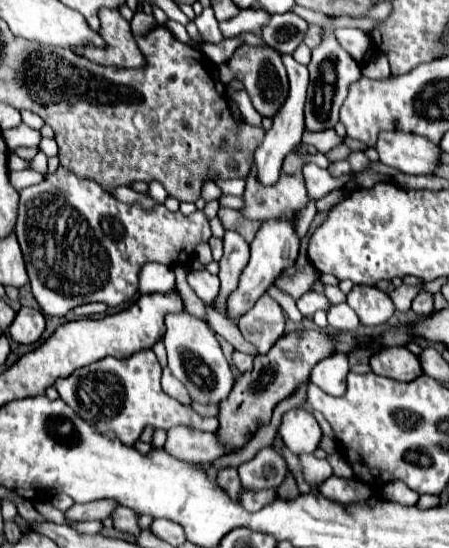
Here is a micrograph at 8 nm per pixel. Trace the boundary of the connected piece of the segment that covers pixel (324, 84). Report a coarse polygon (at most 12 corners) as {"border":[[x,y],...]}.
{"border":[[333,29],[313,49],[305,129],[331,129],[361,69]]}

